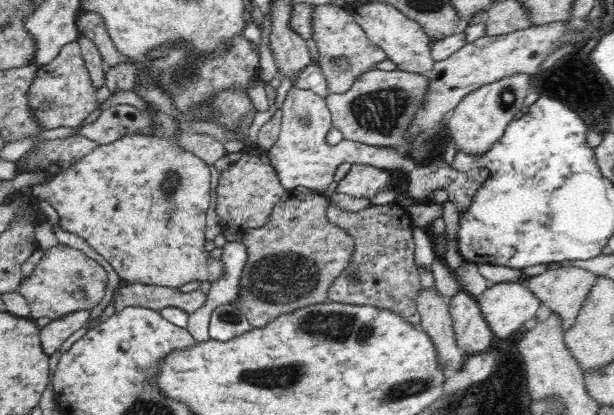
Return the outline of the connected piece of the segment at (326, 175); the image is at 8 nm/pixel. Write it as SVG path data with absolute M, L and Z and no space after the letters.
M293 86L282 106L281 119L282 127L279 138L267 149L270 164L275 168L281 185L287 190L293 190L299 185L305 185L305 187L313 189L314 193L327 194L330 202L343 204L341 208L345 208L345 210L357 211L367 207L370 202L369 198L360 197L356 199L345 194L325 191L327 184L333 181L333 173L335 173L335 169L340 163L370 165L387 171L403 169L406 172L413 171L419 166L419 161L415 160L413 156L409 156L409 153L401 148L359 144L356 141L345 139L337 146L327 146L325 136L333 127L331 114L325 98L311 90L302 90Z

